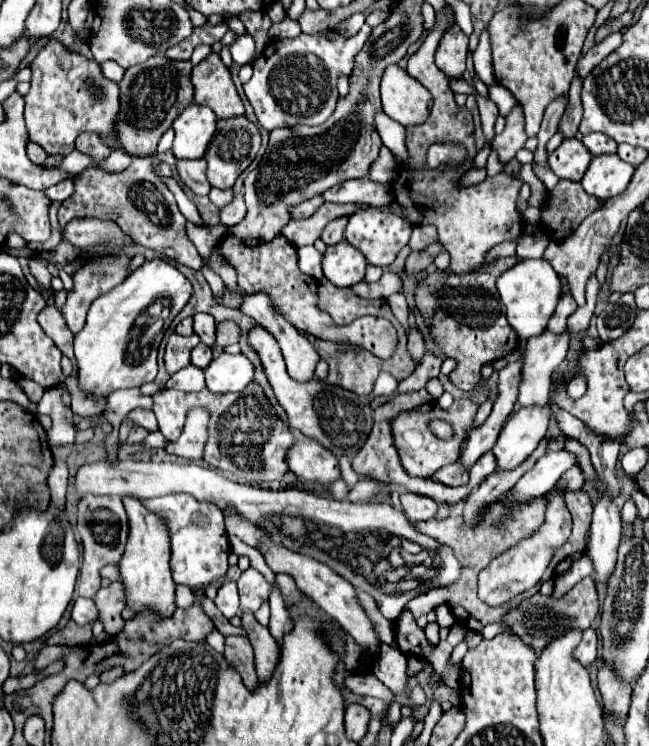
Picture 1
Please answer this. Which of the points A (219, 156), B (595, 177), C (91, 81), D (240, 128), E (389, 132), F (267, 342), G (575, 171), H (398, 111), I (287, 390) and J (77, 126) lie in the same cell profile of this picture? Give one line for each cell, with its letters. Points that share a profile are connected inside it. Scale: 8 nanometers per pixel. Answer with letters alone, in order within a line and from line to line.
A D
B
C J
E
F I
G
H

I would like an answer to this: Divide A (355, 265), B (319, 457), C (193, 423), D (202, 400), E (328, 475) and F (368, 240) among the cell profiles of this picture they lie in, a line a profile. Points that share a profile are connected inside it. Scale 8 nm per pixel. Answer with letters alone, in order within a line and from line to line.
A
B E
C
D
F

